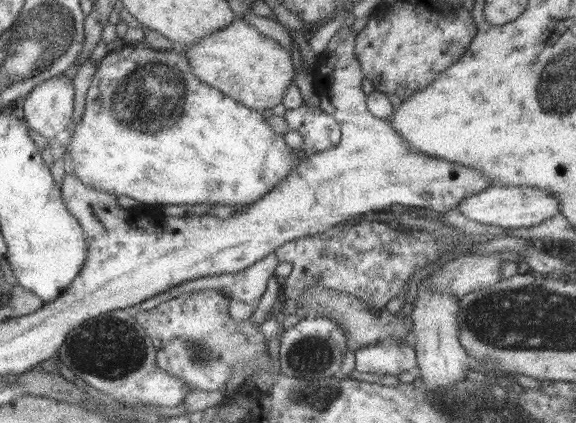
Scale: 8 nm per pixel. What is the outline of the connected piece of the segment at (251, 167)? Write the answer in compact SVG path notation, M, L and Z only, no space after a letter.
M130 42L120 46L120 50L107 52L99 61L98 68L92 76L90 87L88 87L84 109L82 115L76 123L68 129L70 132L69 143L66 144L67 151L64 154L66 168L69 168L78 176L78 180L90 188L108 192L115 197L125 195L136 202L152 205L158 209L163 205L179 205L187 207L191 205L204 205L210 203L214 207L224 203L224 205L234 205L236 210L252 205L256 199L274 189L288 173L296 169L296 163L300 161L297 151L284 144L284 139L280 134L276 134L262 117L261 111L250 109L224 95L222 92L210 87L198 80L188 66L186 54L177 48L172 50L156 50L150 48L146 42Z

